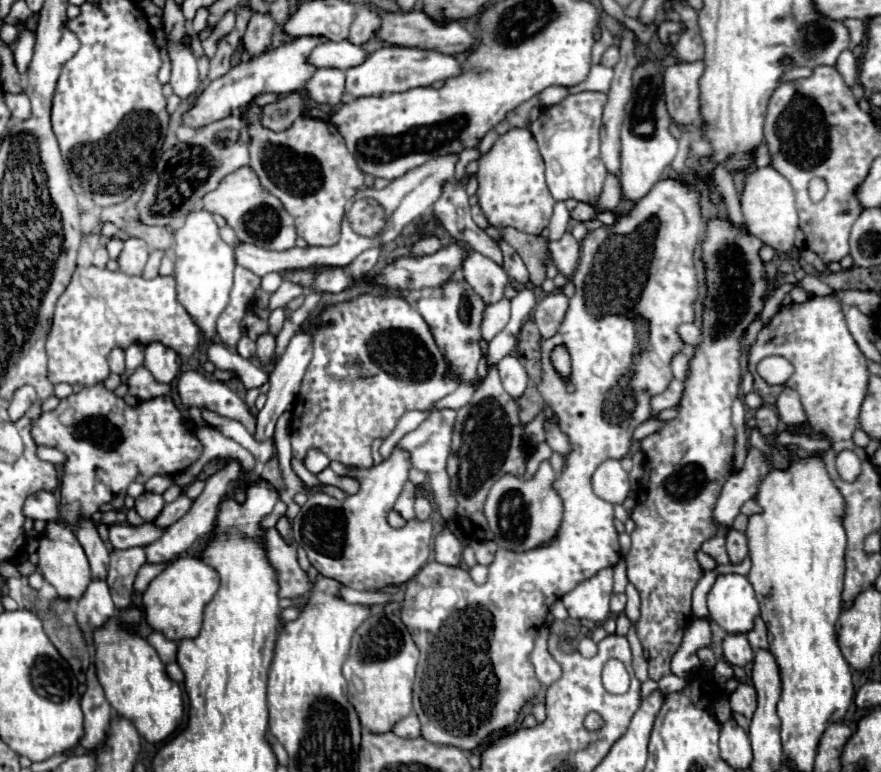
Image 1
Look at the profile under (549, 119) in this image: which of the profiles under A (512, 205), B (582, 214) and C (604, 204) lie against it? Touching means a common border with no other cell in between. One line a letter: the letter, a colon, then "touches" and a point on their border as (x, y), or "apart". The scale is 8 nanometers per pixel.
A: touches (543, 163)
B: touches (585, 203)
C: touches (601, 190)

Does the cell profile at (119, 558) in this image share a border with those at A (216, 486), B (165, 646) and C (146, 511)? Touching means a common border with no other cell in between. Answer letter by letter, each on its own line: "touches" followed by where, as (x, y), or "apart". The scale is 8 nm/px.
A: touches (145, 554)
B: apart
C: apart

